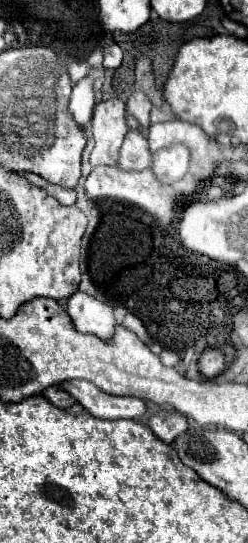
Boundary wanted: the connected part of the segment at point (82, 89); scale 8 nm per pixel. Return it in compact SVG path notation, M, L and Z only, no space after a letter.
M93 76L79 80L73 86L73 94L69 100L69 112L77 126L85 128L91 122L91 114L95 108L95 92L93 92Z

